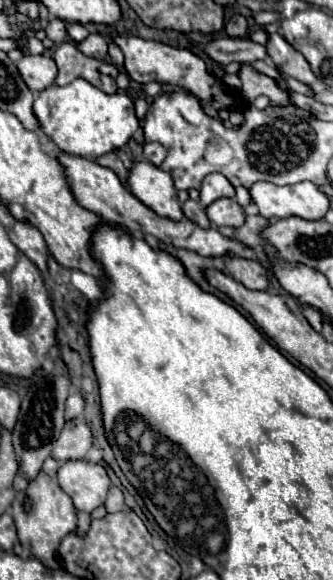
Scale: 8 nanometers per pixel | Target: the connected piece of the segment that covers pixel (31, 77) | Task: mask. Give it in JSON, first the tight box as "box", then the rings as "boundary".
{"box":[17,56,55,92],"boundary":[[[23,56],[17,62],[17,68],[25,80],[25,84],[33,90],[33,92],[41,92],[43,88],[49,88],[51,84],[55,84],[55,60],[51,56]]]}

